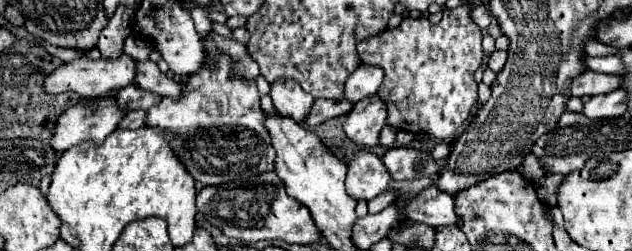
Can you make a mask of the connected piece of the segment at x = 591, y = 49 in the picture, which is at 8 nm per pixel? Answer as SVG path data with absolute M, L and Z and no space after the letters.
M588 39L588 41L584 43L584 53L586 53L586 55L592 55L592 57L598 57L598 55L614 55L616 49L610 47L610 45L604 47L604 43L598 43L596 39Z

